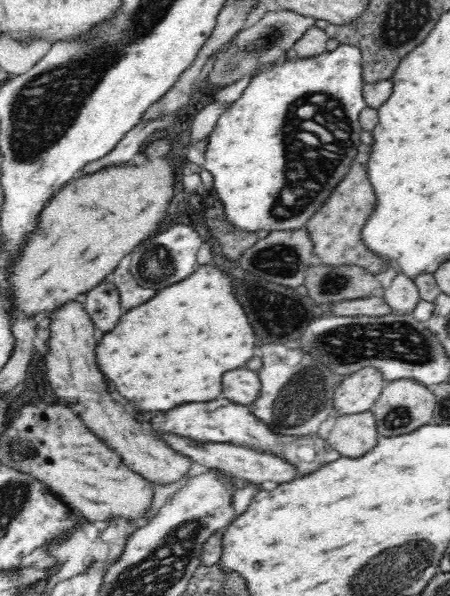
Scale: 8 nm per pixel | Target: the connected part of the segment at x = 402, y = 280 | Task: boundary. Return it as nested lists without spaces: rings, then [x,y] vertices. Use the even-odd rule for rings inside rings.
[[[397,274],[389,288],[384,291],[385,303],[398,314],[413,314],[421,301],[418,287],[411,278]]]

